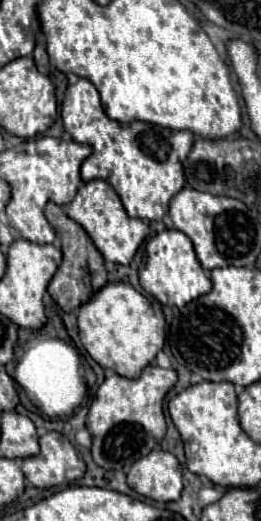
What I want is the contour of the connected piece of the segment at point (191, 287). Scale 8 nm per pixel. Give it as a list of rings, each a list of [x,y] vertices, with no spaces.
[[[165,229],[163,233],[157,233],[147,243],[145,251],[147,251],[147,261],[139,269],[139,281],[141,281],[143,291],[155,297],[159,303],[181,309],[189,301],[211,291],[211,279],[205,275],[195,255],[193,243],[185,233],[177,229]]]

